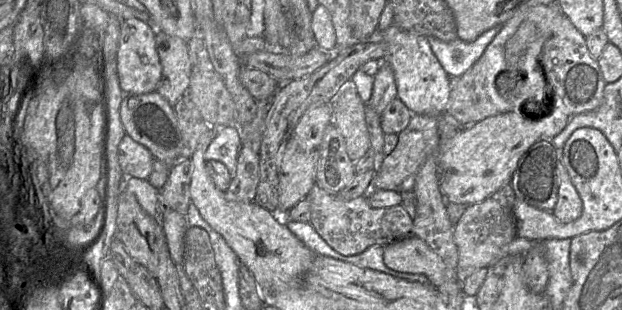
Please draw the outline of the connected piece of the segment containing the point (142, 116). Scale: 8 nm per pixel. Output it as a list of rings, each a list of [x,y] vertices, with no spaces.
[[[156,90],[146,94],[124,94],[120,118],[126,134],[145,146],[154,159],[170,167],[180,159],[183,139],[174,108]]]

